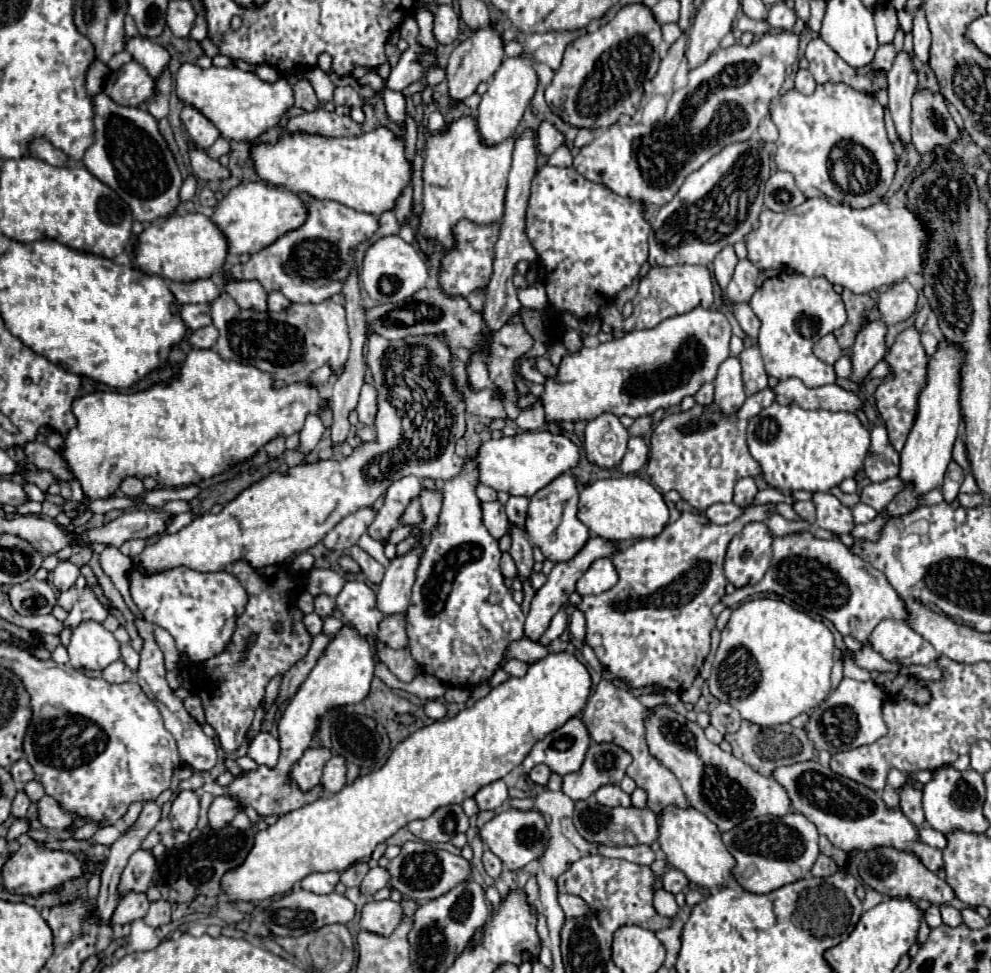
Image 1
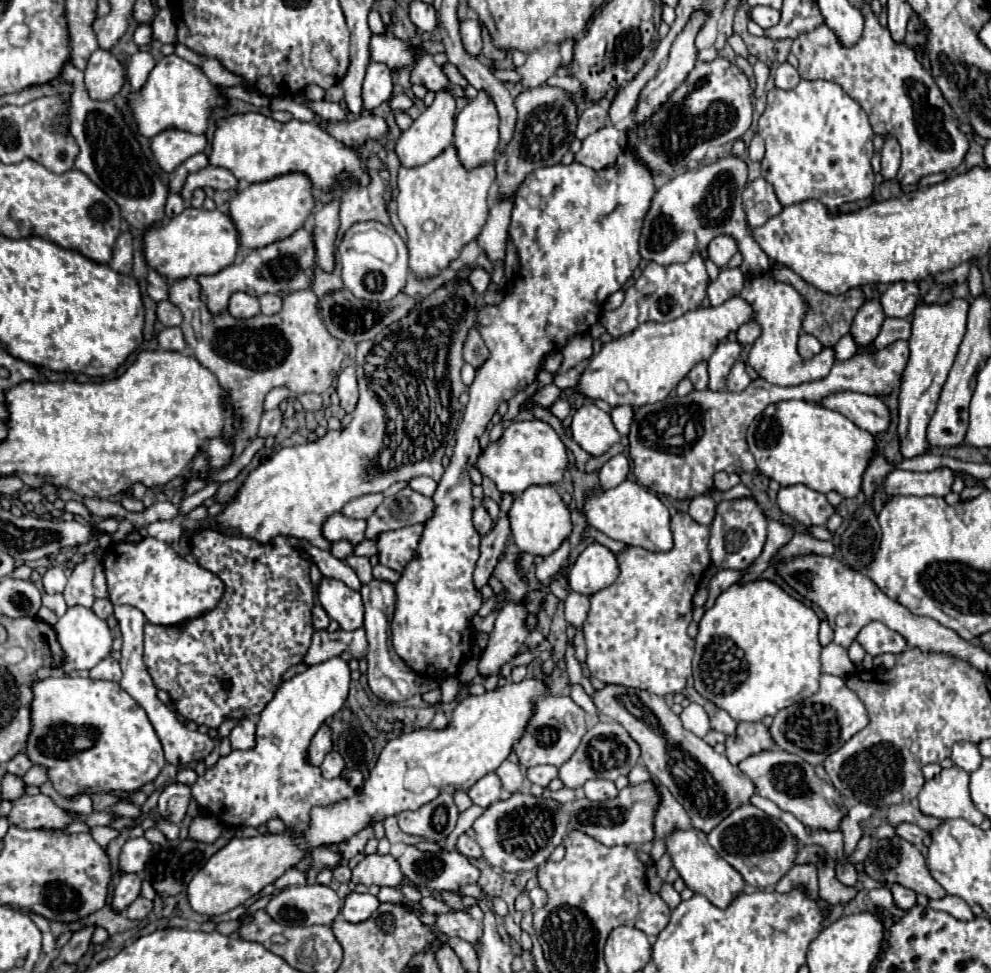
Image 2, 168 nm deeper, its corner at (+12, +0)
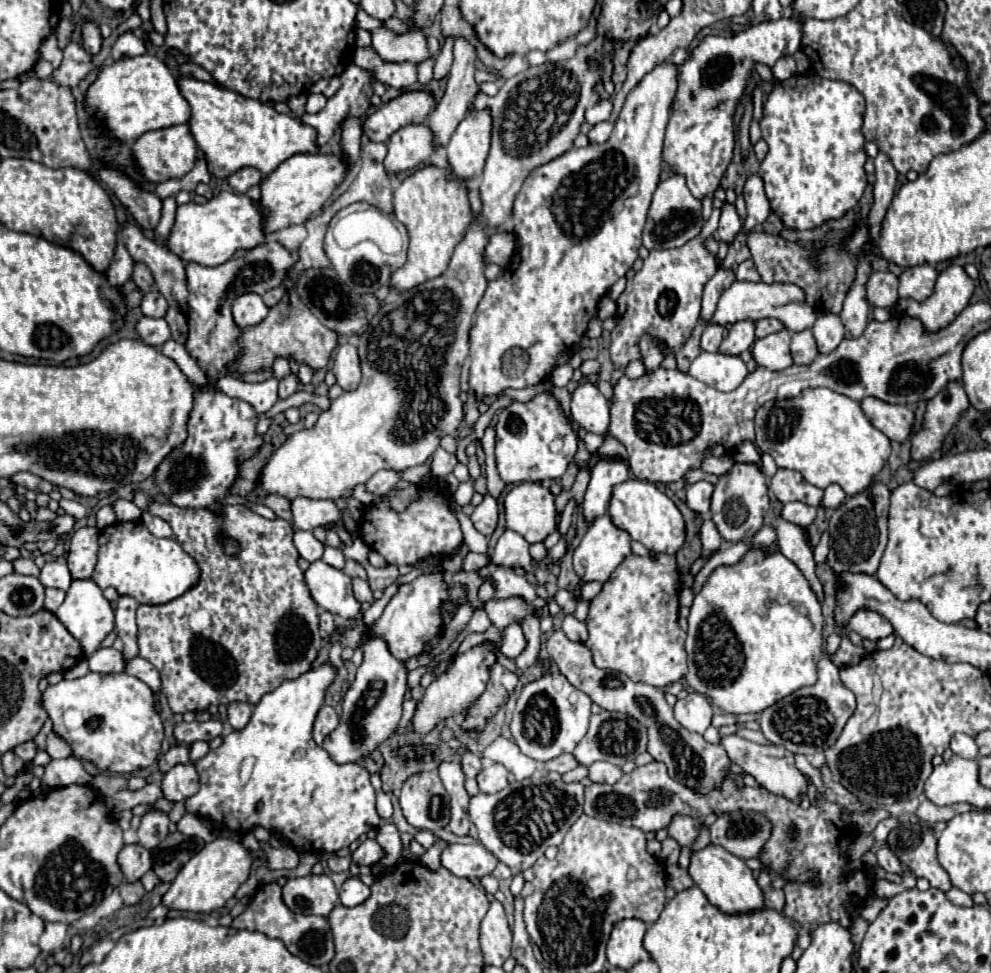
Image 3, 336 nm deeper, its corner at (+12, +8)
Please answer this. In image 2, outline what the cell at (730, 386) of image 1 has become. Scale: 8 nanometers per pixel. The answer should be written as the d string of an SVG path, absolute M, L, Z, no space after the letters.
M727 340L717 346L713 356L709 358L709 388L713 390L725 390L725 378L731 370L731 366L737 362L741 354L741 344L737 340Z

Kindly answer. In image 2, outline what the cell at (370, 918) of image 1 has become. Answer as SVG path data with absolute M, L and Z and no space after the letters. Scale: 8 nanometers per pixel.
M351 892L345 898L341 914L347 922L361 922L361 920L367 920L377 910L377 904L379 904L379 900L373 894Z

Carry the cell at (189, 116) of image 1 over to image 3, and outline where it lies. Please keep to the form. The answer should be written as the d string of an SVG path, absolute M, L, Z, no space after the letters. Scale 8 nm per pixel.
M181 124L181 126L171 126L171 128L163 128L163 130L145 132L133 144L133 156L139 164L139 168L143 170L143 174L151 182L163 182L163 180L169 180L169 178L179 178L193 168L193 164L197 160L197 144L191 136L189 126Z

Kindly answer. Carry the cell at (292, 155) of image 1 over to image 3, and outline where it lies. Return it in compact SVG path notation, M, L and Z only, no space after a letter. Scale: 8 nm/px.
M193 78L179 80L181 94L191 104L191 132L197 146L203 150L209 172L217 178L227 178L239 168L257 168L263 176L273 172L281 162L293 154L317 154L317 132L299 118L289 114L279 114L275 108L265 106L259 100L243 98L225 88L217 88L207 82Z

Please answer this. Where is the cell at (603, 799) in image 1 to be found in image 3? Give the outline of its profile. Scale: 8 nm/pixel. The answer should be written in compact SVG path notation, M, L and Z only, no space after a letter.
M595 762L589 766L589 780L595 784L615 784L621 776L621 768L609 762Z

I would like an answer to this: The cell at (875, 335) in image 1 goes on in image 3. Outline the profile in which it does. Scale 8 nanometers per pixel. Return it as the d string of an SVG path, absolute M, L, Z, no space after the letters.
M875 272L869 276L867 302L873 308L891 308L897 302L897 278L891 272Z

